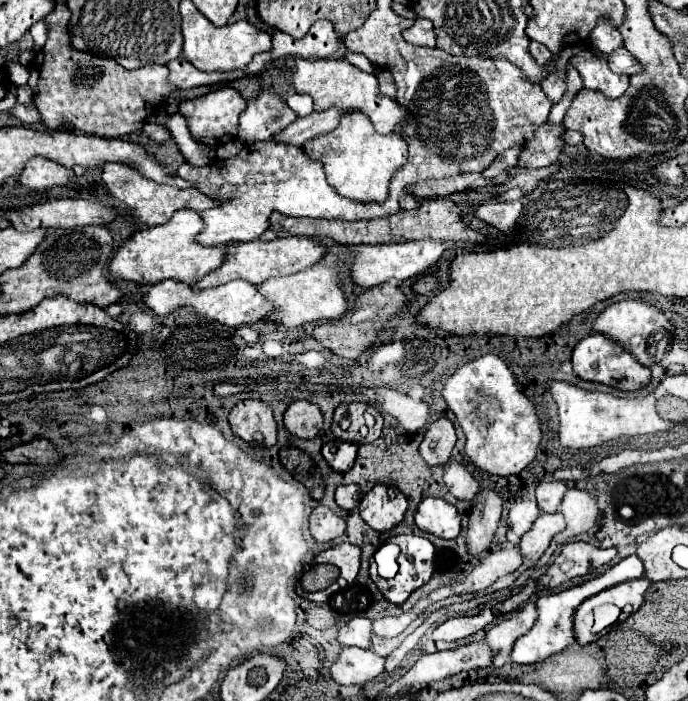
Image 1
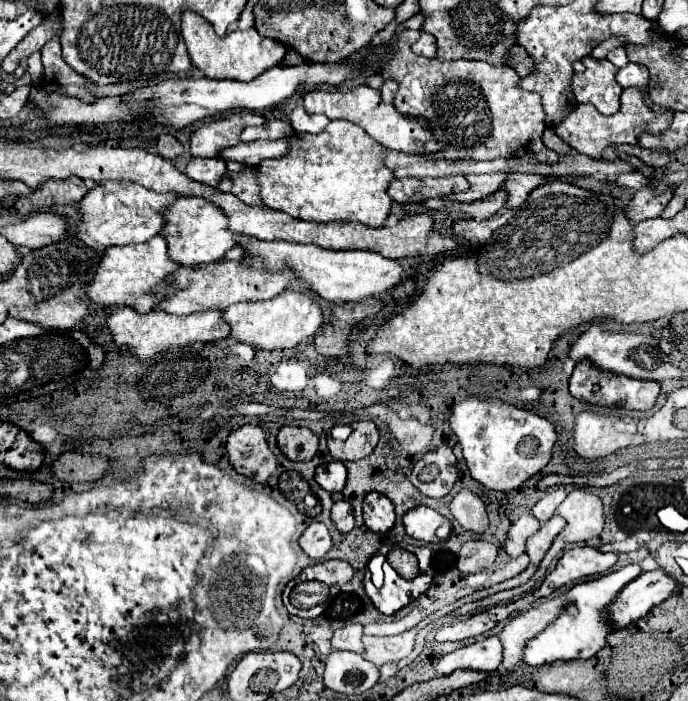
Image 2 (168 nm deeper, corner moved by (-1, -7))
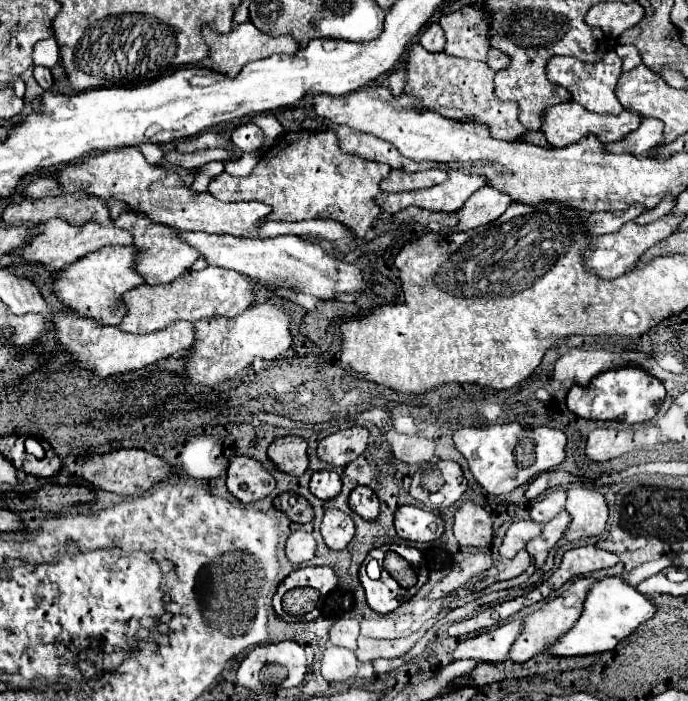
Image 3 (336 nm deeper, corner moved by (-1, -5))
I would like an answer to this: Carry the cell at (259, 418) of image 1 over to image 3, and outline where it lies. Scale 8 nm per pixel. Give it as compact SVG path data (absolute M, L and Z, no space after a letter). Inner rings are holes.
M234 455L228 467L226 485L234 497L252 503L274 491L274 477L254 457Z

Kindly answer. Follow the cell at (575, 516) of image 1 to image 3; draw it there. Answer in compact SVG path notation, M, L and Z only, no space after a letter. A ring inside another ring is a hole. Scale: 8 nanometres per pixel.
M578 485L570 487L564 507L572 517L564 533L566 541L580 541L604 533L608 521L608 505L602 493Z

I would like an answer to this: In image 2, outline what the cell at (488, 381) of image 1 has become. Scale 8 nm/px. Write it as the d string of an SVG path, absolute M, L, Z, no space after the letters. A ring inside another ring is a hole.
M466 397L454 407L450 415L450 429L462 445L472 479L490 491L518 489L524 481L548 465L556 443L556 431L548 419L496 399Z

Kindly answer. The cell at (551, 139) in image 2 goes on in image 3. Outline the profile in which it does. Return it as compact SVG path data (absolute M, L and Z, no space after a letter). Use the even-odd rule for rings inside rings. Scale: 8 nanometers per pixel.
M526 131L522 135L522 141L532 143L532 145L538 145L538 147L548 147L548 141L546 141L546 137L544 137L542 131Z

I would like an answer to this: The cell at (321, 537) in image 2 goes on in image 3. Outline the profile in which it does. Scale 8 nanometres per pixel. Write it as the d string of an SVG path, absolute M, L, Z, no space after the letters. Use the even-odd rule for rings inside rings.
M294 531L286 541L286 557L292 563L304 563L310 561L316 553L316 539L312 533L306 531Z

